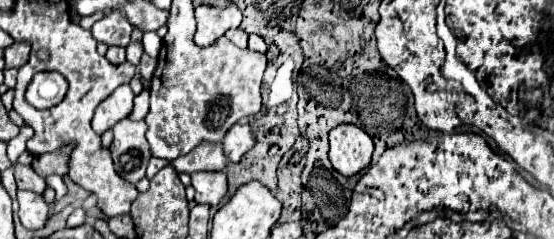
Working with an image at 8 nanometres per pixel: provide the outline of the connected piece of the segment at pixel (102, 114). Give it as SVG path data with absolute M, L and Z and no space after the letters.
M128 84L118 86L98 108L92 118L92 128L98 136L102 136L106 130L110 130L116 122L124 120L132 112L132 88Z

